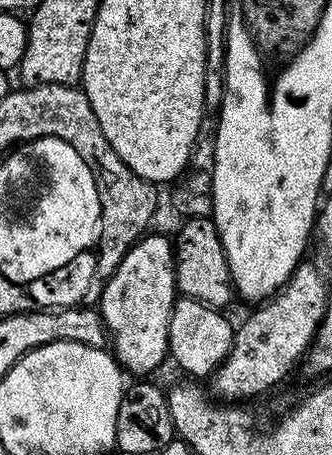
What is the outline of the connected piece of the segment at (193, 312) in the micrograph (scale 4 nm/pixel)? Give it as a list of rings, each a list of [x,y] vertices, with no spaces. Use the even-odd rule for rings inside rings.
[[[186,296],[174,300],[171,322],[167,330],[169,339],[169,356],[183,371],[186,377],[202,376],[208,378],[217,371],[219,365],[227,358],[233,345],[234,325],[229,325],[224,311],[207,306],[198,300]]]

